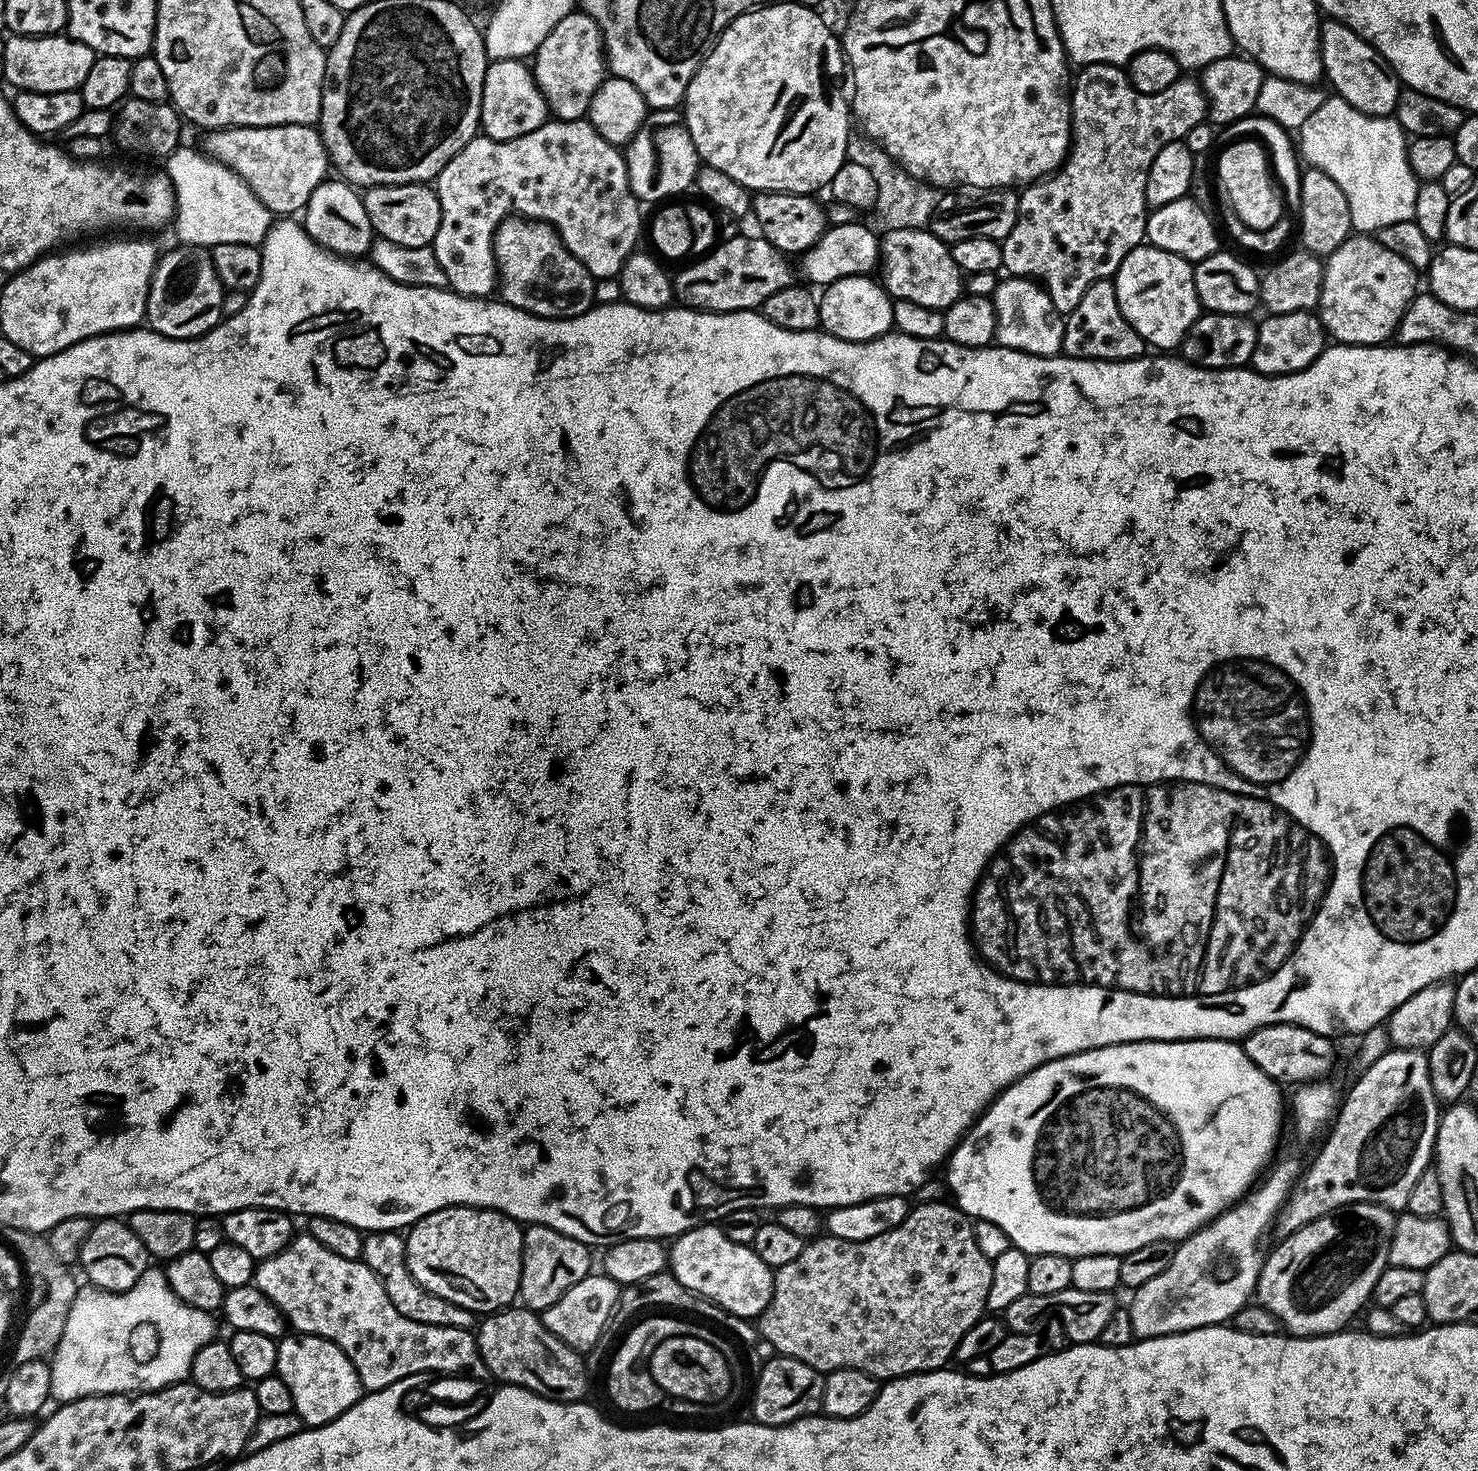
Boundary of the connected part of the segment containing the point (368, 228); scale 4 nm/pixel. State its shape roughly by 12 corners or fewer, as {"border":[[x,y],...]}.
{"border":[[323,180],[302,209],[316,244],[364,258],[374,233],[364,197]]}

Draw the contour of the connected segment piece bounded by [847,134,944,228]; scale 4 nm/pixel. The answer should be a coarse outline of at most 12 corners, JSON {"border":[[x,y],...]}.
{"border":[[849,137],[847,161],[878,185],[885,225],[923,228],[943,189],[916,180],[876,141]]}

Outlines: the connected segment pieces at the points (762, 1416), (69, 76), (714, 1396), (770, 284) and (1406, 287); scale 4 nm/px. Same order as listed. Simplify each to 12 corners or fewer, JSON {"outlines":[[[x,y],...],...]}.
{"outlines":[[[789,1356],[765,1362],[751,1419],[789,1424],[824,1407],[825,1373]],[[67,34],[3,43],[21,92],[77,91],[98,55]],[[666,1338],[648,1368],[664,1394],[726,1399],[734,1369],[710,1342]],[[732,236],[675,273],[683,307],[759,309],[793,283],[770,241]],[[1353,234],[1323,261],[1320,323],[1383,345],[1417,295],[1408,256]]]}

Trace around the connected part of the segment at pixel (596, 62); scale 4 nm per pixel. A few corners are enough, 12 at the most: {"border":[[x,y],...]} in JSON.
{"border":[[573,10],[534,53],[558,120],[582,120],[606,79],[602,30]]}

